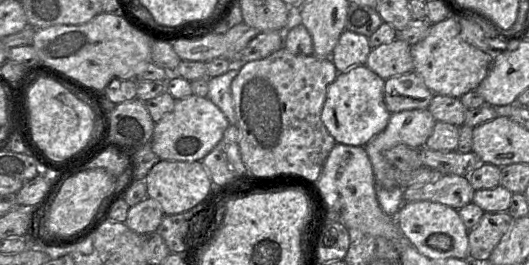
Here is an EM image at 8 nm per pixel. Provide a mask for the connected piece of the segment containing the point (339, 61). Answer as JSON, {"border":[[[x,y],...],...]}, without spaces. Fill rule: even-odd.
{"border":[[[345,30],[330,57],[338,73],[366,65],[371,48],[366,36]]]}

